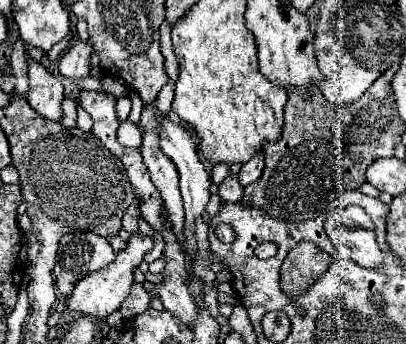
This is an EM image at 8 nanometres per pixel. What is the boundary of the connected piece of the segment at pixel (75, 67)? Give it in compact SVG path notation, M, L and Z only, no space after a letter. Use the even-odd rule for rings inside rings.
M75 39L73 45L63 53L61 61L59 61L59 73L69 79L75 89L81 91L81 85L79 85L79 79L87 77L91 67L89 67L89 55L91 55L93 47L91 43L85 43L81 39Z

